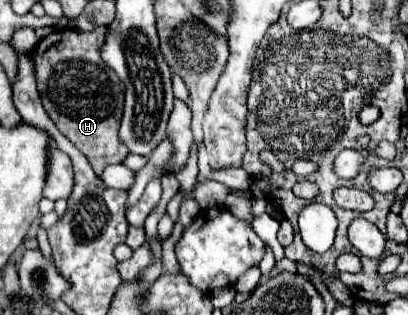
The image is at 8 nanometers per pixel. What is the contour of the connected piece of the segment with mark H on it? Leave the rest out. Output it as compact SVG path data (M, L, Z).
M98 26L92 32L60 28L42 38L30 52L34 66L38 66L36 82L46 114L56 128L82 154L86 154L98 176L108 164L120 164L128 154L118 140L118 128L124 110L124 84L100 58L104 36L104 26Z

